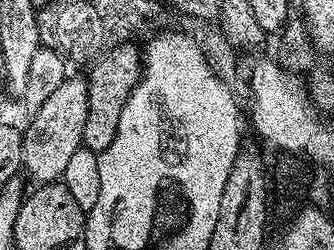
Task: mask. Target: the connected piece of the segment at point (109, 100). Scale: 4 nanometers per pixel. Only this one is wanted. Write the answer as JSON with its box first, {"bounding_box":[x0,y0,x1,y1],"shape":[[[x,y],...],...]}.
{"bounding_box":[82,41,144,152],"shape":[[[133,41],[120,44],[111,51],[104,52],[93,60],[90,74],[86,78],[88,84],[88,118],[84,120],[84,136],[82,145],[85,149],[101,152],[116,140],[116,128],[120,124],[120,112],[124,112],[124,104],[128,104],[128,96],[136,88],[142,78],[144,54],[138,50]]]}

